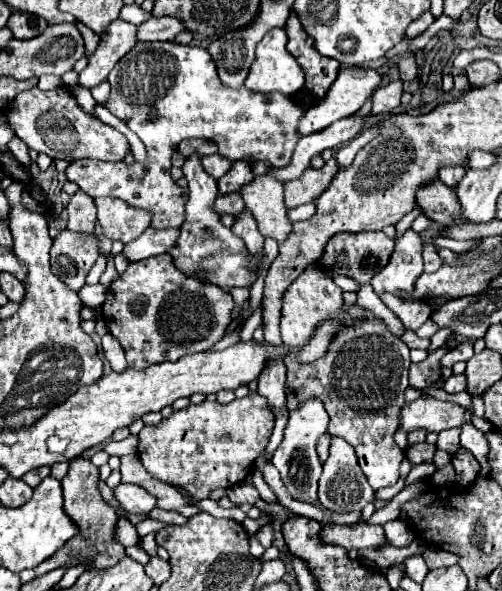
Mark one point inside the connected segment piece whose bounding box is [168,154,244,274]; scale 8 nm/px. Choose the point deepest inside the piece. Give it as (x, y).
(202, 232)

